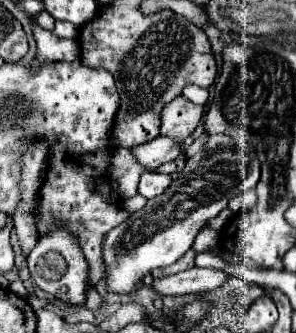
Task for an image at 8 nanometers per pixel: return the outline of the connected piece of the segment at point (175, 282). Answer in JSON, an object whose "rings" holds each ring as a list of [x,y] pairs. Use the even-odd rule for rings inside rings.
{"rings":[[[192,267],[188,271],[164,277],[164,279],[154,279],[154,291],[158,295],[188,295],[188,293],[204,293],[220,287],[226,283],[230,275],[220,269],[200,269]]]}

